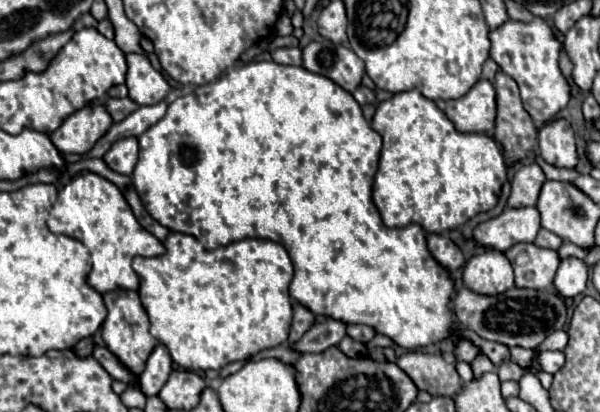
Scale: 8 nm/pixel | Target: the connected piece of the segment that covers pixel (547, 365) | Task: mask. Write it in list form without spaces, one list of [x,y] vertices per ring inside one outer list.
[[[542,352],[540,354],[540,368],[544,372],[550,372],[550,374],[556,374],[566,362],[566,356],[564,352]]]

